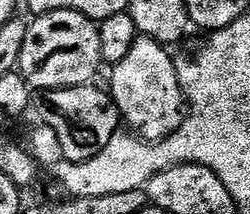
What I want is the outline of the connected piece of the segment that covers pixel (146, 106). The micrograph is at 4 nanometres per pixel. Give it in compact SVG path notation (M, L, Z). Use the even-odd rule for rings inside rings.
M138 36L137 42L131 47L127 59L112 66L109 77L108 92L111 94L118 111L121 112L121 120L136 136L152 143L162 141L170 137L180 125L185 121L187 116L187 102L177 74L177 62L174 54L166 46L160 45L155 39L150 37Z

